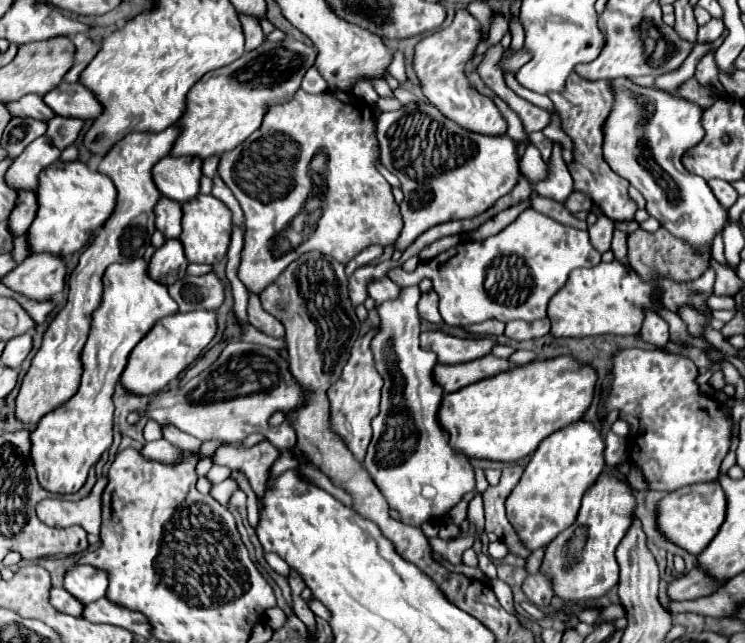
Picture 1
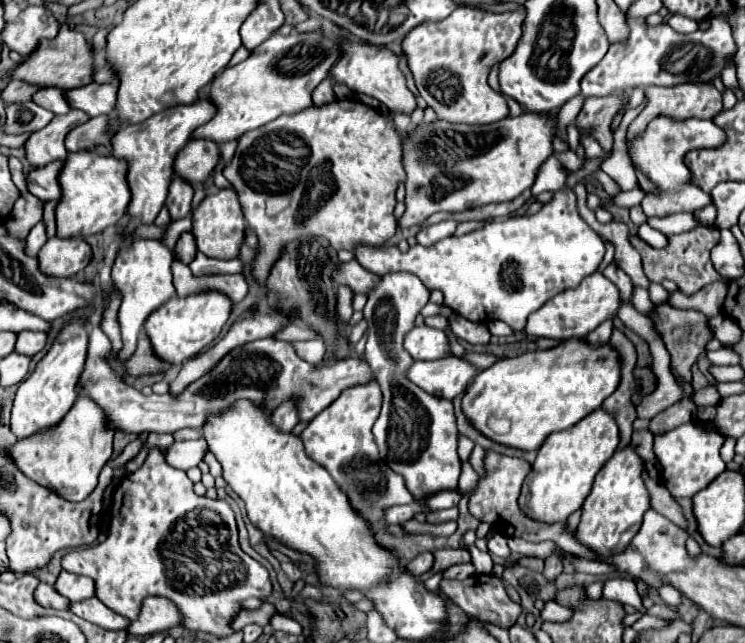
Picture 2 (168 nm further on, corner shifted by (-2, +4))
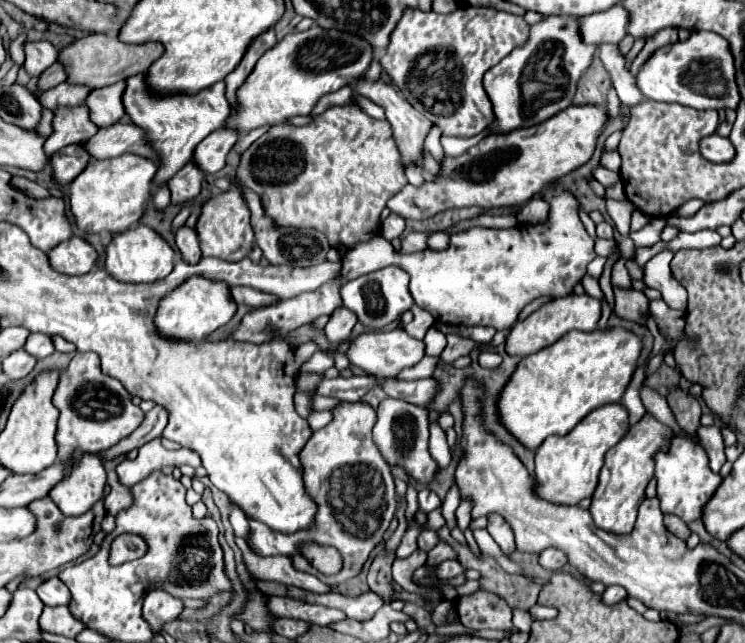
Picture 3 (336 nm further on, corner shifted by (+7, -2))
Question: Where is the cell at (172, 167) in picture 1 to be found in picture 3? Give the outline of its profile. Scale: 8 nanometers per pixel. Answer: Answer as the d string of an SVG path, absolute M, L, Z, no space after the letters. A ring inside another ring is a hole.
M219 129L215 133L211 133L209 137L205 137L193 153L193 163L205 173L217 173L219 169L223 169L225 165L225 157L231 151L233 143L237 141L237 133L233 133L231 129Z

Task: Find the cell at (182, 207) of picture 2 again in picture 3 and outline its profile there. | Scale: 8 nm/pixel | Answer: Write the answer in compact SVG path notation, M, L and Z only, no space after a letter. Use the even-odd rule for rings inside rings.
M187 163L167 183L171 191L171 205L185 205L187 201L193 201L201 191L201 179L203 179L203 173L193 163Z

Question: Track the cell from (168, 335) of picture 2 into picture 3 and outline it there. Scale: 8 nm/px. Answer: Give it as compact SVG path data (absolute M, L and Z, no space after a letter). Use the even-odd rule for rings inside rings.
M193 277L161 299L155 313L155 329L161 333L161 337L171 341L205 341L215 329L229 323L229 319L235 315L235 309L237 305L231 299L225 283Z

